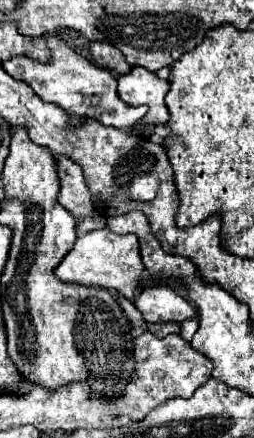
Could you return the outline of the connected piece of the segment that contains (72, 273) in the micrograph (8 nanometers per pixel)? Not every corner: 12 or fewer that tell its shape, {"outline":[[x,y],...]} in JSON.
{"outline":[[84,233],[54,269],[66,283],[133,301],[144,275],[138,237]]}

